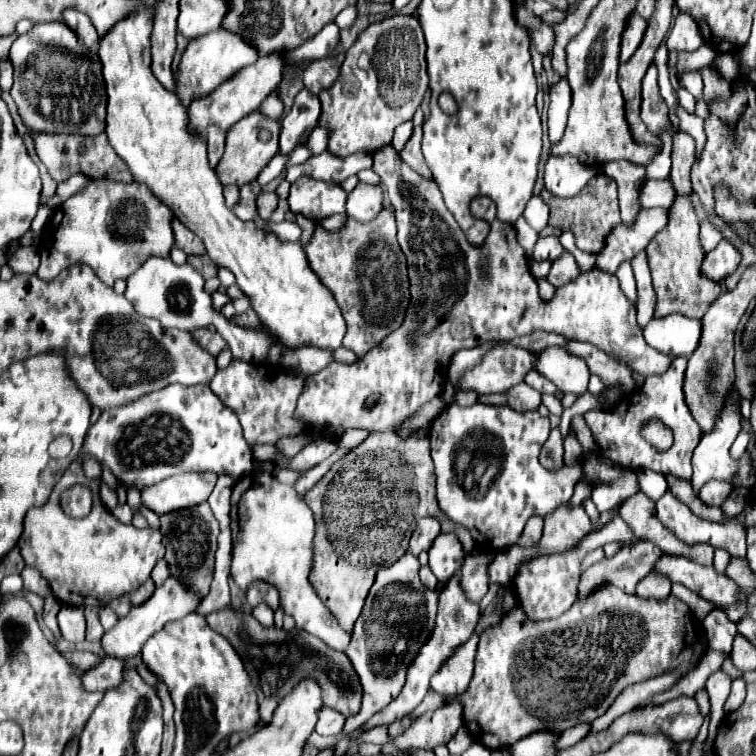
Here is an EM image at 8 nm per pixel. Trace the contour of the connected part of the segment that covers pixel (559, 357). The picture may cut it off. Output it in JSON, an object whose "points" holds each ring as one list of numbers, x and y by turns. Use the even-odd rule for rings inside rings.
{"points":[[547,347,539,353,537,371,549,377,563,393,585,395,589,385,589,367,585,361,563,347]]}

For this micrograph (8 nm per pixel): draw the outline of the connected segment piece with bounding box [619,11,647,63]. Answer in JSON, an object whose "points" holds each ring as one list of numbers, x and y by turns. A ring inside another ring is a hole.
{"points":[[633,11,627,19,627,25,625,25,623,35,621,35,621,55,619,55,621,63,625,63,633,55,633,51,639,47,641,35,645,33,645,27,647,27,647,21,637,11]]}

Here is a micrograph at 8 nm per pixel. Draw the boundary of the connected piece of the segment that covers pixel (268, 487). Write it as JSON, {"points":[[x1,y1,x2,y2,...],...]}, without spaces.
{"points":[[251,471,249,475,237,479,231,495,231,575,243,591,253,579,267,579,275,583,281,593,281,605,285,613,295,619,295,627,323,639,337,651,345,651,351,643,351,633,341,631,341,625,321,603,307,579,313,555,313,527,315,521,309,505,291,485,279,483,273,473]]}

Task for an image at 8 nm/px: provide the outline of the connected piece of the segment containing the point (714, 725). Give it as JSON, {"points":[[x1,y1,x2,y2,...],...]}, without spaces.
{"points":[[717,671,717,673,713,673,707,679,705,689,707,689,709,699,711,699,711,722,708,728,706,742,712,748,719,725,721,725,721,719,725,717,723,715,723,705,725,705,725,699,729,695,729,689,731,689,731,677,727,677,723,671]]}

